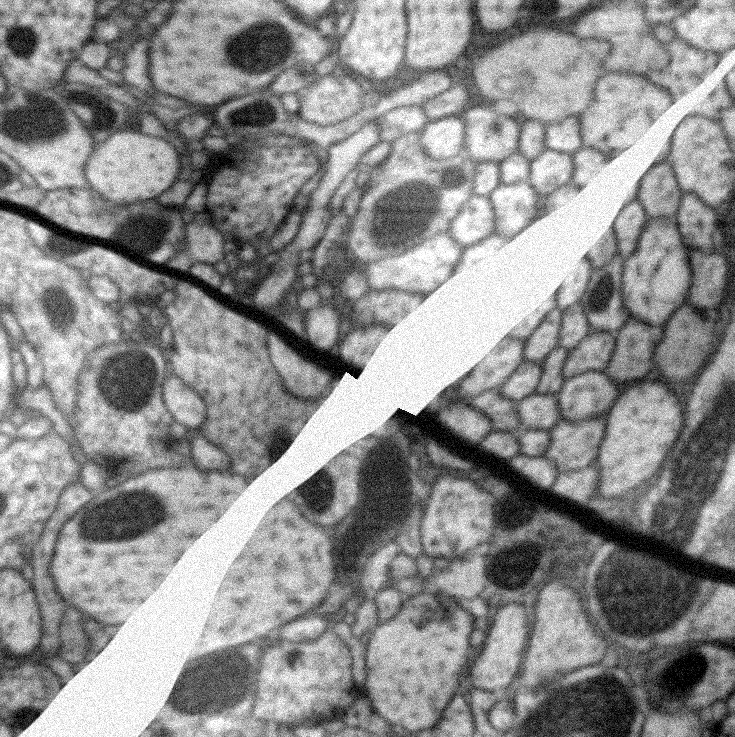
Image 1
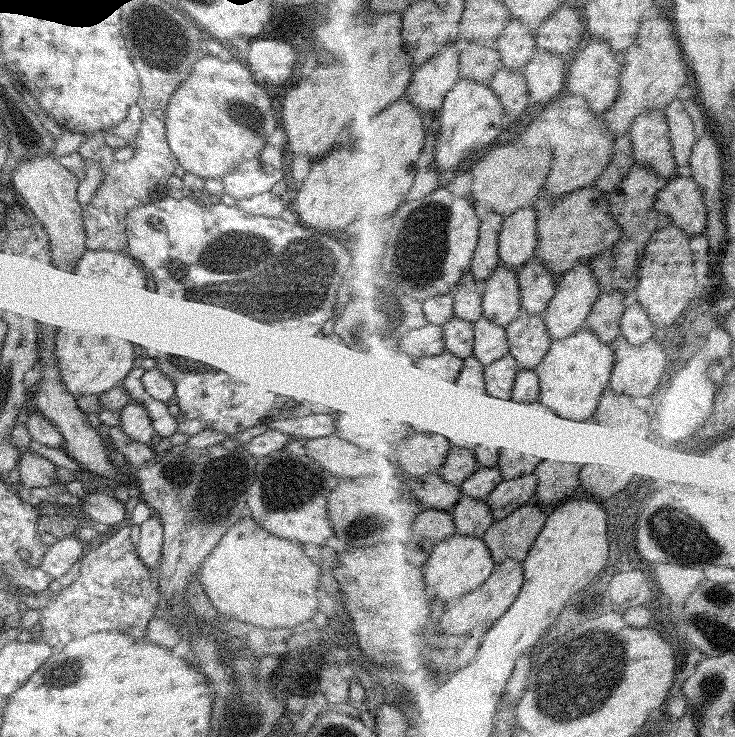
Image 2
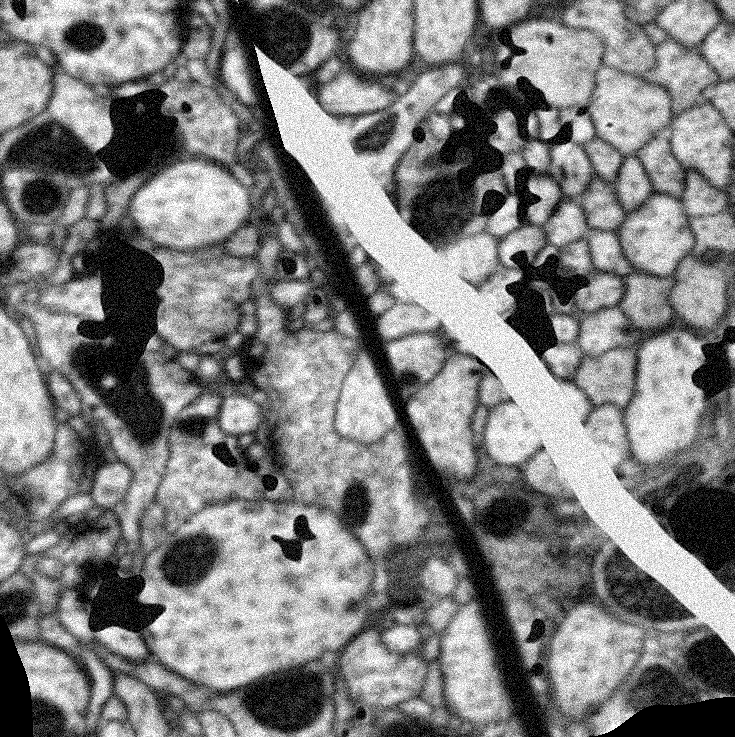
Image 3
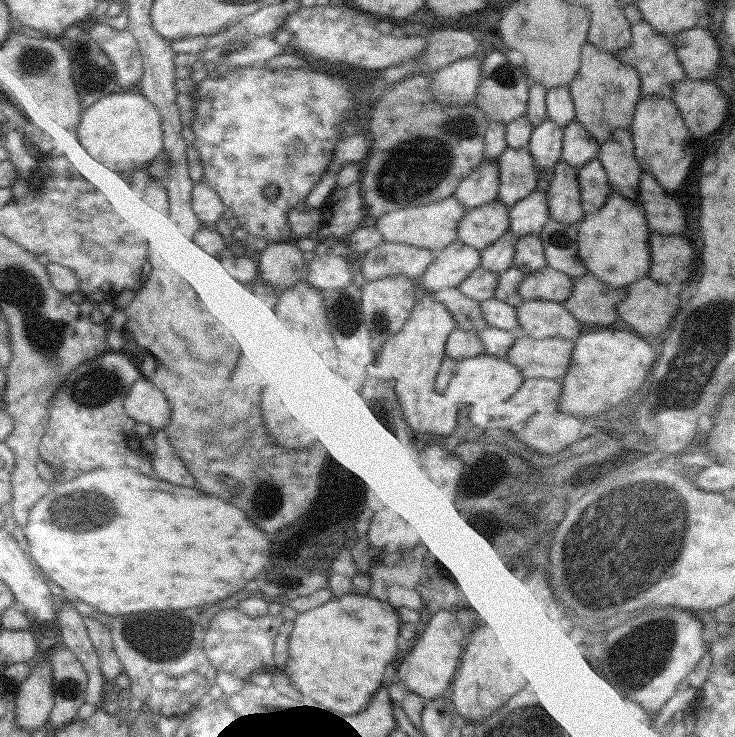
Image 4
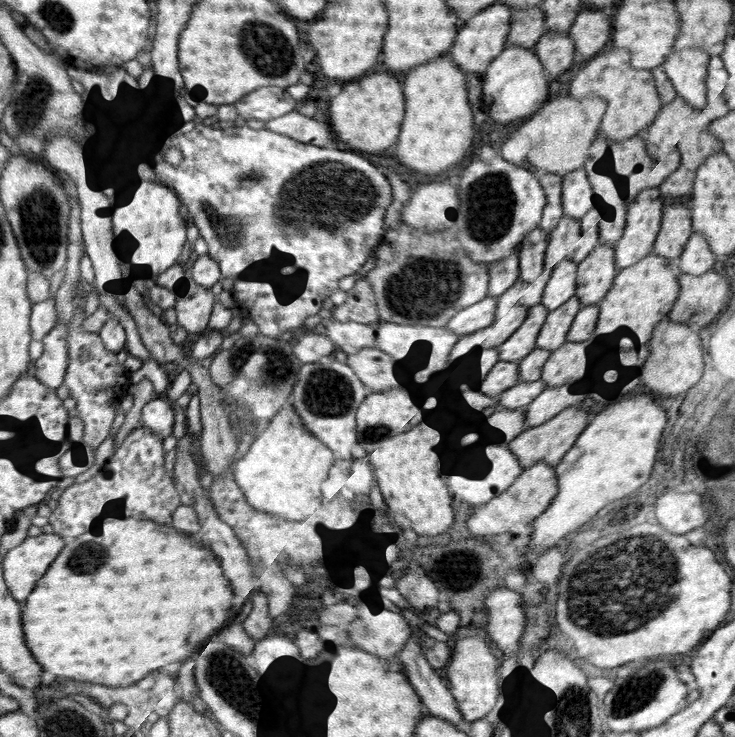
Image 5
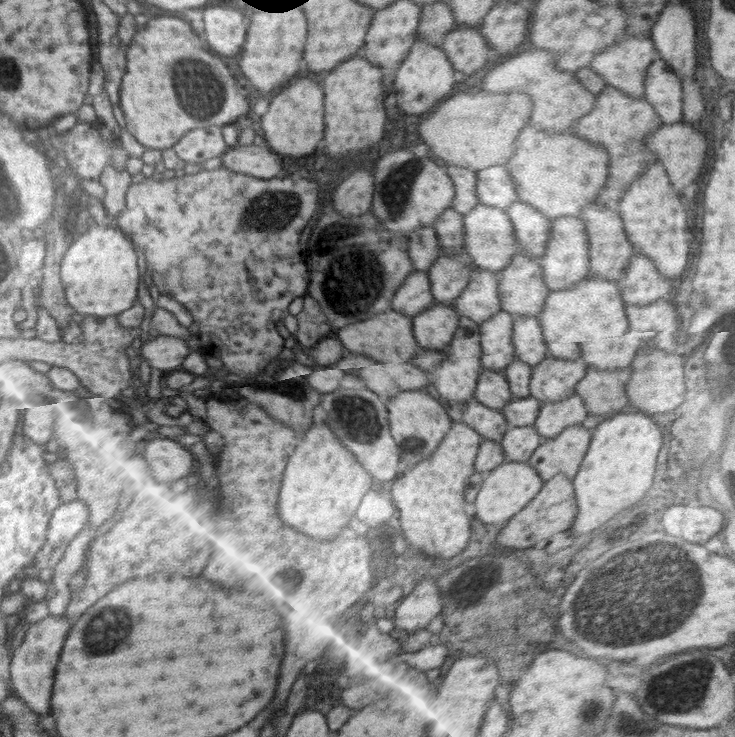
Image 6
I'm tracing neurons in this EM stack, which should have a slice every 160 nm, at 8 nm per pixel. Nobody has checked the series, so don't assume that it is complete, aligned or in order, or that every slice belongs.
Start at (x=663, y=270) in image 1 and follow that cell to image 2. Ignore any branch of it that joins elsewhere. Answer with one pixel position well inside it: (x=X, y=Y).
(x=576, y=373)

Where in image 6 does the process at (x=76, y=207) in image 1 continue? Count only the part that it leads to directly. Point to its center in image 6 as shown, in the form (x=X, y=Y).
(x=100, y=360)

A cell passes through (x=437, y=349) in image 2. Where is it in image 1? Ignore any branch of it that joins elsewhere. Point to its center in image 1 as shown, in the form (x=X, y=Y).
(x=476, y=224)

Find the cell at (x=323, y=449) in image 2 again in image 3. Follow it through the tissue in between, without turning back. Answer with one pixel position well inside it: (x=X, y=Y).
(x=400, y=320)

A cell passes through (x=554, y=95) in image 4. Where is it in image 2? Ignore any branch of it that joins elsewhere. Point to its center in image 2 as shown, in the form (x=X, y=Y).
(x=517, y=242)

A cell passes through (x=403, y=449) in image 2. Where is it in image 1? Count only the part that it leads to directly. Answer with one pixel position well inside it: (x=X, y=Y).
(x=496, y=365)

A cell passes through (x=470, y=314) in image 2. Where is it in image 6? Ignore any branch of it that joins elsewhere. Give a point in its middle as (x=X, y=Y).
(x=449, y=229)

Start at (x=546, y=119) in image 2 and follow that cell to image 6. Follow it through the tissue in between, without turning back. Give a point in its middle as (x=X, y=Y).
(x=561, y=102)

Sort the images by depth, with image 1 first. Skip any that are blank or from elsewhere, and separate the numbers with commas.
1, 4, 3, 6, 5, 2

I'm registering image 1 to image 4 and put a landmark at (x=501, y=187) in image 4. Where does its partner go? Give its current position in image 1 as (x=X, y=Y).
(x=488, y=233)

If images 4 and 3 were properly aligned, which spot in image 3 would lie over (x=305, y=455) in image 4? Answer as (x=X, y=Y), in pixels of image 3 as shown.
(x=381, y=429)

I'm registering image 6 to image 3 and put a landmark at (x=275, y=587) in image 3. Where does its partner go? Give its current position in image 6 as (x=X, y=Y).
(x=196, y=661)

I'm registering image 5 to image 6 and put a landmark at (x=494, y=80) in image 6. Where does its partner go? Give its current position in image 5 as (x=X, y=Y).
(x=581, y=68)

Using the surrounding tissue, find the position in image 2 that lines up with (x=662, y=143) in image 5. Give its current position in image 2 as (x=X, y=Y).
(x=626, y=181)

